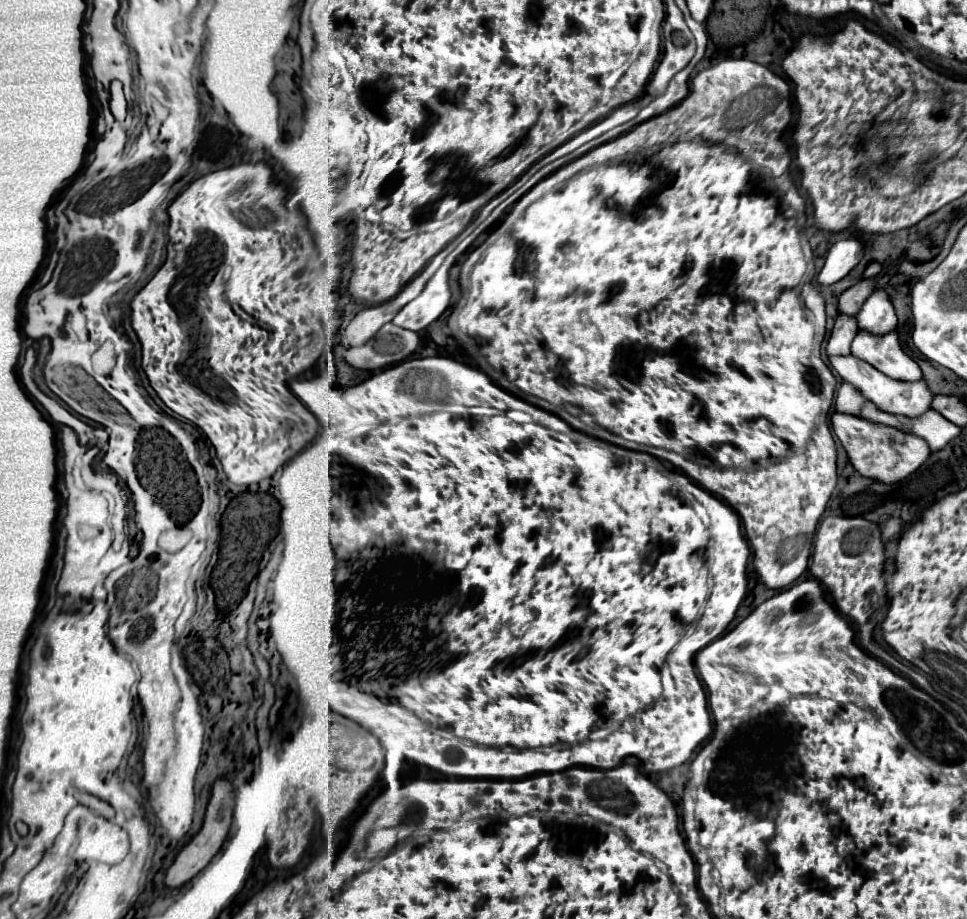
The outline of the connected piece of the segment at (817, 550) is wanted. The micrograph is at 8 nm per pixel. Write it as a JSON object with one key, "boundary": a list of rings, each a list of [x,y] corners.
{"boundary":[[[827,516],[815,532],[809,572],[831,594],[837,610],[863,626],[871,620],[873,598],[871,592],[883,584],[885,544],[881,542],[879,526],[859,516]]]}

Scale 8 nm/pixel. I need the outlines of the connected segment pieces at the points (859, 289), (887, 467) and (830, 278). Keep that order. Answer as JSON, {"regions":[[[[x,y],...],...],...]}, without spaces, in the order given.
{"regions":[[[[861,280],[855,286],[847,288],[839,296],[839,304],[837,304],[839,314],[855,316],[859,312],[859,308],[863,306],[863,302],[871,296],[871,292],[873,292],[873,280]]],[[[831,414],[833,430],[843,444],[847,458],[851,466],[865,478],[871,478],[875,482],[893,486],[911,476],[919,470],[919,466],[929,458],[929,446],[917,436],[897,432],[889,426],[879,426],[869,420],[861,420],[857,416],[845,416],[845,414]]],[[[855,238],[837,240],[829,248],[825,264],[823,264],[821,272],[817,274],[815,282],[819,286],[829,286],[829,284],[839,282],[857,266],[857,262],[861,258],[863,258],[863,244],[859,240],[855,240]]]]}

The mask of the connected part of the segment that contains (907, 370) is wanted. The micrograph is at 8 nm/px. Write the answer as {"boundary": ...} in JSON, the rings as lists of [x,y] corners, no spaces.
{"boundary":[[[895,330],[887,336],[871,336],[867,332],[859,332],[851,344],[851,354],[875,366],[889,378],[901,382],[915,382],[921,378],[919,366],[901,350]]]}

